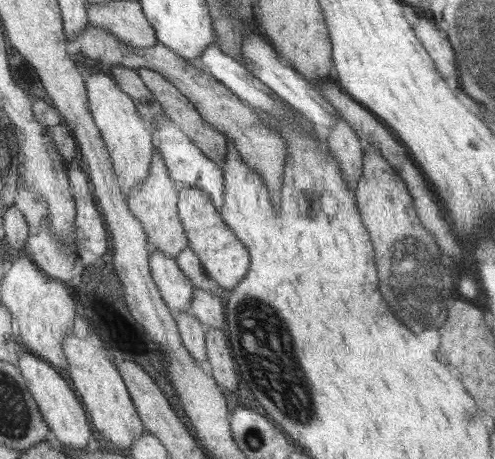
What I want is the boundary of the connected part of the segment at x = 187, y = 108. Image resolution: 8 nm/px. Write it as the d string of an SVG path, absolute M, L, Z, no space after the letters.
M143 67L143 69L137 69L137 73L139 73L139 77L145 81L147 89L149 89L153 95L157 95L157 99L159 99L161 105L163 105L165 115L171 117L171 119L195 141L195 145L201 147L203 153L205 153L209 159L213 159L213 163L217 163L217 167L221 167L223 161L225 161L225 153L227 153L227 137L221 135L217 129L213 129L213 125L209 125L209 121L205 121L205 117L197 111L195 103L193 103L187 95L183 95L169 79L165 79L159 71L153 71L153 69Z

